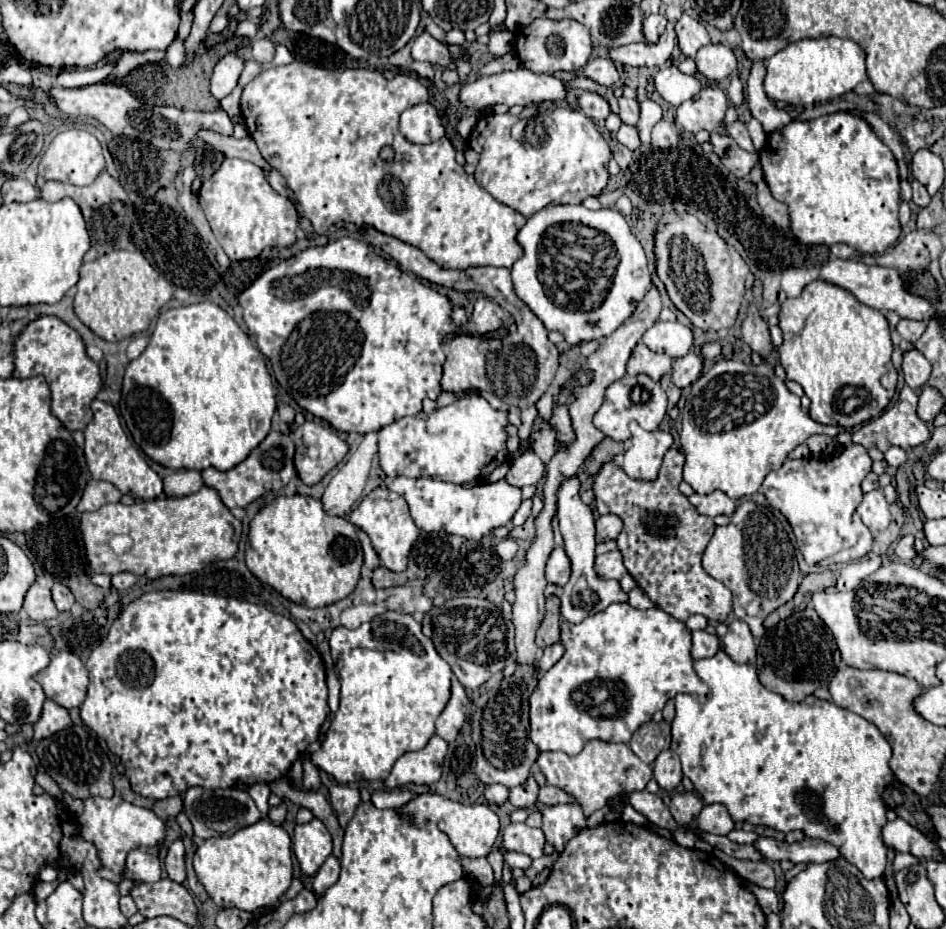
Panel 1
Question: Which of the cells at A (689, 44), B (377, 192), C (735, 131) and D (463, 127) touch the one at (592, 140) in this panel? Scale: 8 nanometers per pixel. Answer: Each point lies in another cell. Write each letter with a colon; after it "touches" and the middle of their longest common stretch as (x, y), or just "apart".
A: apart
B: touches (497, 199)
C: apart
D: touches (473, 127)

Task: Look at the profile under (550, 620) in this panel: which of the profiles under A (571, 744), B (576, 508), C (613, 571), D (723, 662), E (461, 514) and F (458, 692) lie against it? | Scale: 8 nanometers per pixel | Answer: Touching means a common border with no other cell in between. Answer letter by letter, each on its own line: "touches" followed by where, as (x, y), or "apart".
A: touches (560, 630)
B: touches (559, 607)
C: apart
D: apart
E: apart
F: apart

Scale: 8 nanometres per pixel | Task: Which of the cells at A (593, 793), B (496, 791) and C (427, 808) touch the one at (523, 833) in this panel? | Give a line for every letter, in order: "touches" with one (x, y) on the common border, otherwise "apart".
A: apart
B: apart
C: touches (497, 843)

